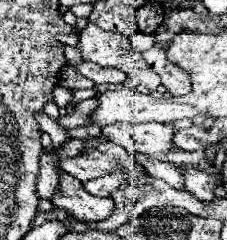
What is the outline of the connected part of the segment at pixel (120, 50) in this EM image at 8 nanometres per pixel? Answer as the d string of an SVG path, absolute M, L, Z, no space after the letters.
M88 24L78 34L78 50L84 60L98 66L122 70L128 78L138 78L150 90L160 86L160 76L144 62L140 50L130 44L130 38L116 32L104 32L96 24Z

